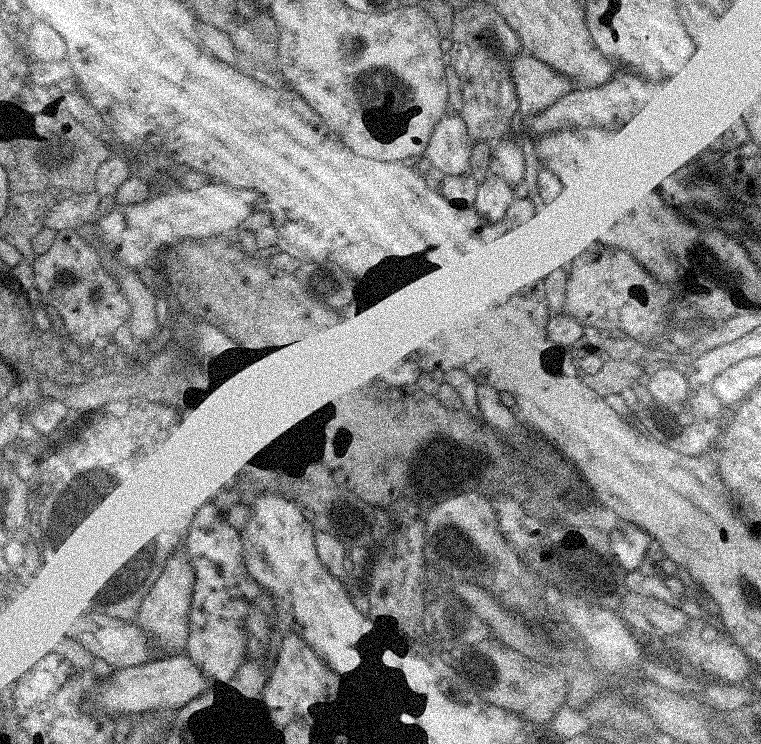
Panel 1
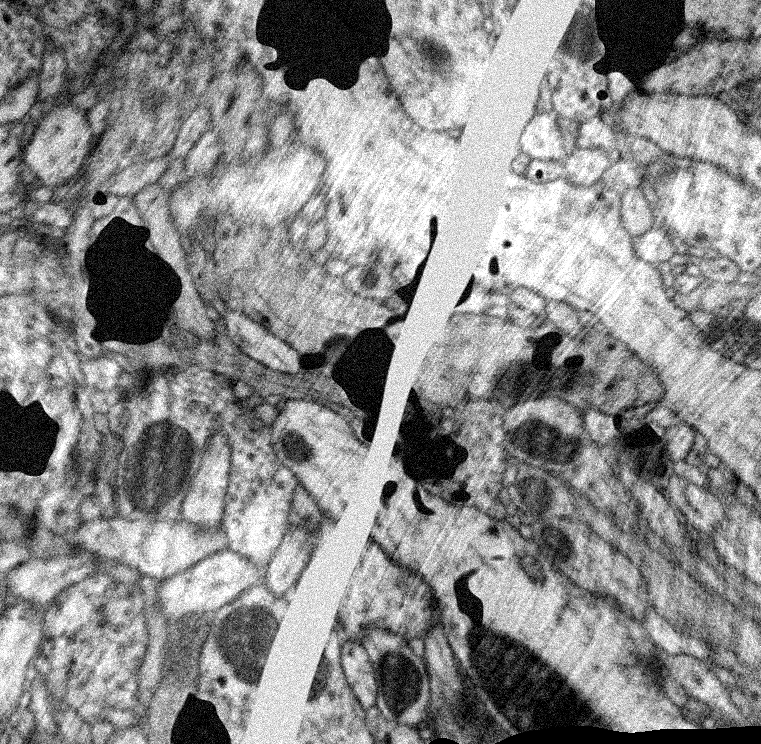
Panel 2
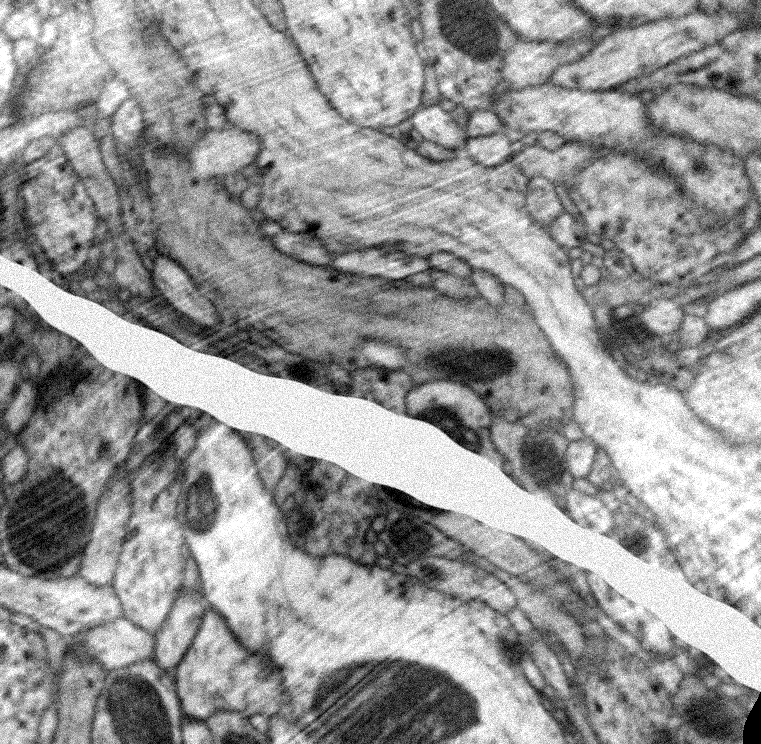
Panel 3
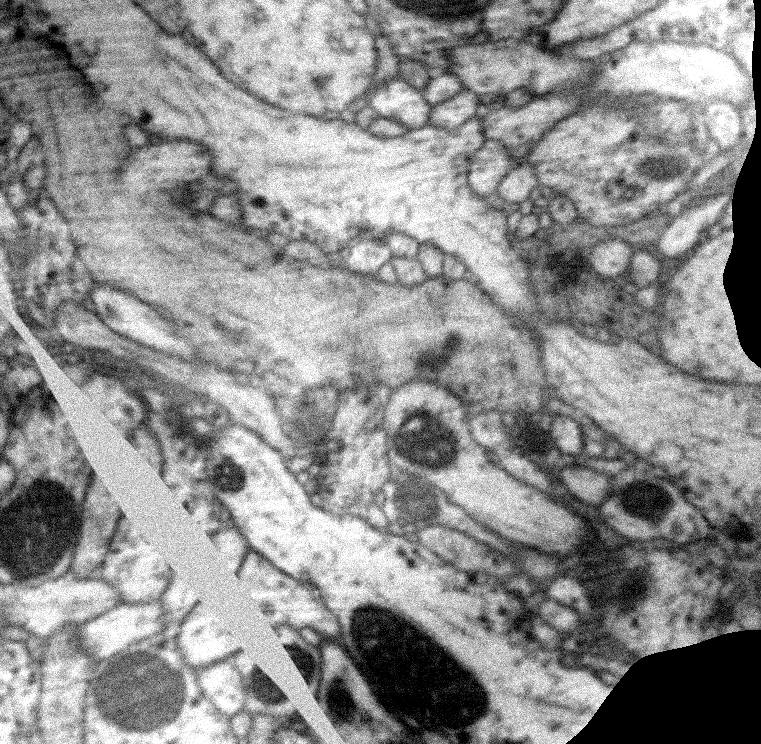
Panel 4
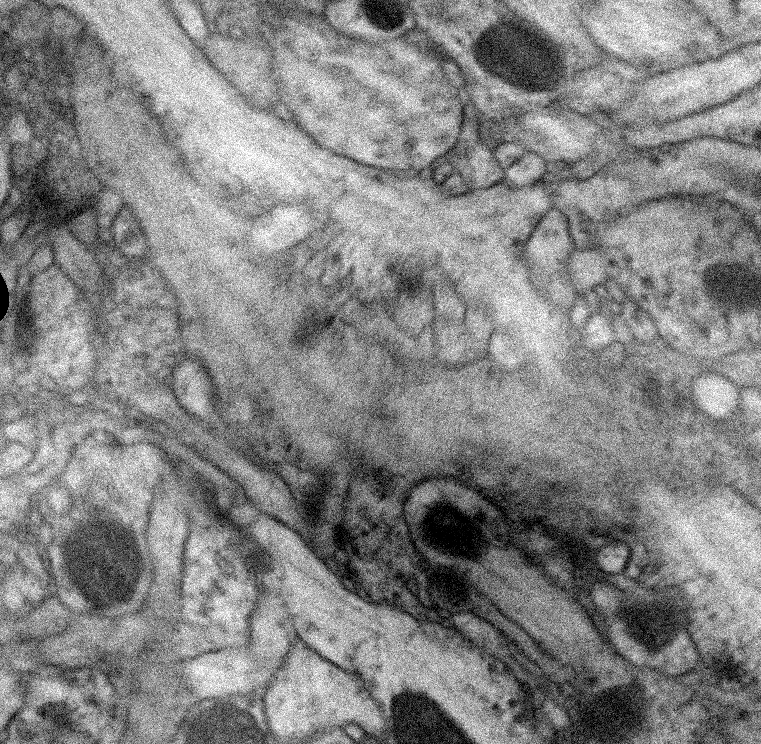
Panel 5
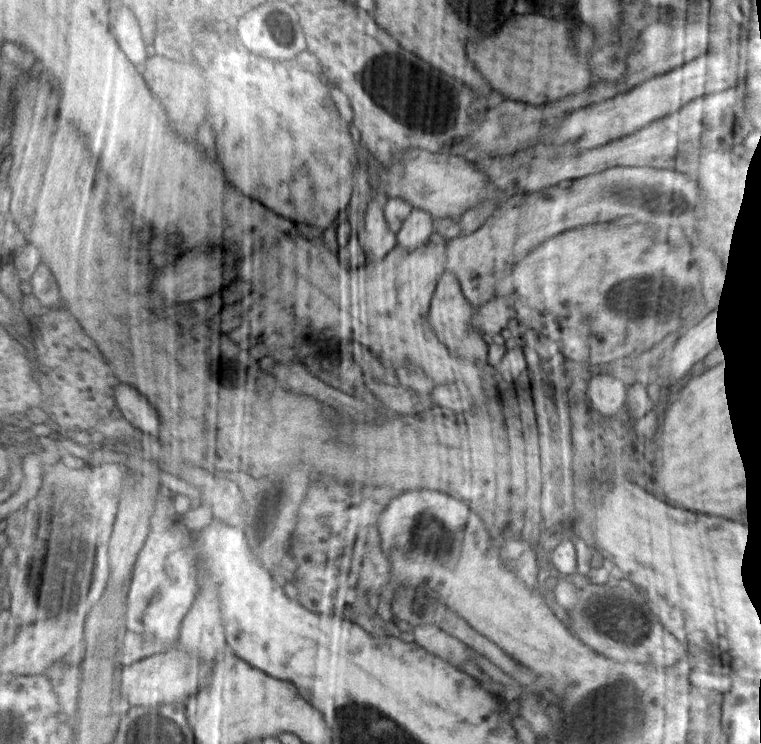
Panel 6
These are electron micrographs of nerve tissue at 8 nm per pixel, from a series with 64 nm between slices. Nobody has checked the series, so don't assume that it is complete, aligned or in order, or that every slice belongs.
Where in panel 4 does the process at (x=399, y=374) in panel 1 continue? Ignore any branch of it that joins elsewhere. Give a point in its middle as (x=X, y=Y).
(x=369, y=256)

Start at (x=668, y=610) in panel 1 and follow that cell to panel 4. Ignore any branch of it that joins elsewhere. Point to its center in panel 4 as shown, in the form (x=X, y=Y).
(x=592, y=487)

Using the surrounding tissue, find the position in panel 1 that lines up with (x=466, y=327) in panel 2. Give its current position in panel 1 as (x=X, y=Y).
(x=404, y=400)

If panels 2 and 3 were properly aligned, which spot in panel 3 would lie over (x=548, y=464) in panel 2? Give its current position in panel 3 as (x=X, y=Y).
(x=417, y=511)

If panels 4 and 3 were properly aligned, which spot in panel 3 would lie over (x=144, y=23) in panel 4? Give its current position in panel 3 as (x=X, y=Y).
(x=249, y=13)

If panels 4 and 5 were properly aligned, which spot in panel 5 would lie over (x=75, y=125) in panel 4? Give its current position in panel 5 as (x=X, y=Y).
(x=173, y=197)

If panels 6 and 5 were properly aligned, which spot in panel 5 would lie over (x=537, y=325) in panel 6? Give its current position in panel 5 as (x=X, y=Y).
(x=637, y=295)

